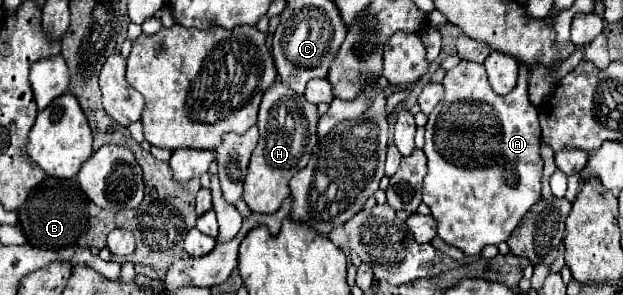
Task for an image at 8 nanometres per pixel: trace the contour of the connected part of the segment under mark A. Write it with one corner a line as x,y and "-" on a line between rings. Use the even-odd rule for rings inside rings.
460,61
454,69
446,71
446,77
442,79
442,85
446,89
446,95
442,99
442,103
438,103
438,107
434,107
434,111
428,115
428,123
426,123
426,143
424,143
424,153
428,157
428,173
424,177
424,187
422,187
422,197
424,203
430,207
432,217
438,223
438,237
442,237
446,243
458,247
460,251
464,251
466,255
478,255
486,245
500,245
502,241
506,241
512,231
518,227
518,223
522,221
522,217
528,213
528,209
542,199
542,159
540,159
540,123
538,123
538,111
536,107
530,103
528,99
528,71
526,67
520,67
520,81
516,85
514,91
510,91
510,95
500,97
496,93
488,93
488,85
482,85
482,65
474,63
474,61

